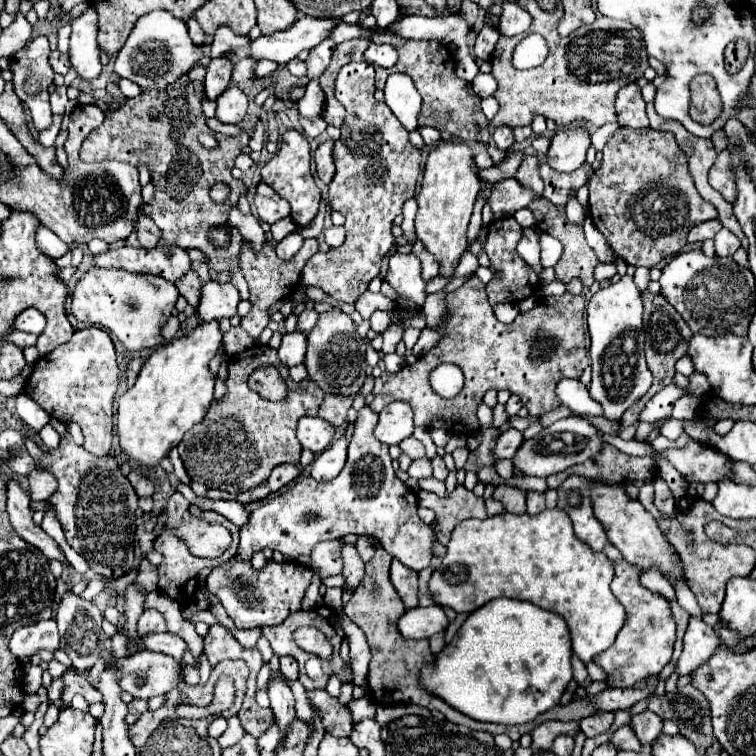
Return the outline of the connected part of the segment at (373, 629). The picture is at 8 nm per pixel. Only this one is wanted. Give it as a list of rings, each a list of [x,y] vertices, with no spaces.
[[[377,548],[375,556],[365,564],[365,578],[357,586],[353,598],[343,606],[345,616],[349,616],[367,636],[367,642],[369,642],[369,648],[371,648],[371,664],[369,664],[367,684],[369,684],[369,692],[373,694],[373,698],[379,704],[417,704],[417,706],[425,706],[429,710],[443,712],[447,716],[447,720],[453,722],[453,724],[461,724],[461,726],[467,726],[471,730],[483,730],[483,732],[489,732],[489,734],[507,734],[513,740],[519,740],[521,734],[525,734],[525,732],[533,732],[533,728],[541,722],[547,722],[547,720],[563,720],[563,722],[575,720],[575,722],[579,722],[581,718],[595,712],[595,708],[591,704],[581,702],[581,700],[573,700],[565,706],[555,706],[553,710],[539,714],[533,722],[527,722],[523,726],[501,726],[501,724],[487,724],[487,722],[471,720],[471,718],[463,716],[461,712],[453,710],[451,706],[445,706],[443,700],[419,690],[419,684],[417,684],[419,670],[425,662],[433,662],[433,654],[429,650],[429,640],[405,640],[395,626],[397,618],[405,612],[405,606],[403,606],[403,602],[401,602],[399,594],[395,592],[391,578],[389,578],[391,558],[393,556],[389,552]]]

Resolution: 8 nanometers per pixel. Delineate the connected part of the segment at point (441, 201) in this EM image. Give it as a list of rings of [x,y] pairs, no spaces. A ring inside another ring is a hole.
[[[443,142],[439,144],[425,162],[421,192],[417,196],[419,212],[415,218],[417,238],[423,246],[439,260],[439,276],[451,278],[459,264],[461,254],[467,250],[467,226],[471,220],[473,204],[479,192],[479,178],[471,170],[473,168],[473,152],[467,144]]]

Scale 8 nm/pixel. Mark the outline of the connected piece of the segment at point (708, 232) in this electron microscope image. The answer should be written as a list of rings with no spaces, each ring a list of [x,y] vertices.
[[[719,220],[701,222],[701,224],[697,224],[697,226],[691,228],[691,232],[689,232],[689,244],[699,244],[699,242],[703,242],[707,238],[713,238],[721,228],[723,226],[721,226]]]

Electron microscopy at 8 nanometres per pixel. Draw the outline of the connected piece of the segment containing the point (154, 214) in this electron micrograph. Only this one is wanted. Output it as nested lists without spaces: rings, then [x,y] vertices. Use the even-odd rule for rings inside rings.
[[[197,64],[193,66],[193,70],[189,70],[189,74],[183,74],[181,78],[177,78],[177,82],[173,82],[173,86],[167,86],[165,90],[145,90],[141,96],[137,98],[127,98],[121,106],[113,106],[109,104],[105,110],[105,122],[95,128],[83,142],[79,158],[83,162],[107,162],[107,160],[117,160],[117,162],[129,162],[133,166],[141,166],[145,164],[151,172],[151,182],[155,188],[153,200],[149,204],[145,204],[145,214],[157,224],[157,228],[161,230],[161,242],[157,246],[181,246],[181,248],[197,248],[203,254],[209,256],[209,272],[211,278],[217,282],[229,282],[239,286],[241,298],[247,300],[247,290],[241,290],[243,280],[241,280],[241,270],[239,270],[239,256],[241,256],[241,246],[243,246],[243,236],[239,234],[237,228],[229,228],[231,234],[231,244],[227,246],[227,250],[219,250],[213,248],[211,242],[207,240],[207,228],[215,226],[215,224],[225,224],[229,220],[229,210],[237,204],[239,196],[247,192],[247,186],[241,180],[235,180],[231,176],[231,168],[235,164],[235,158],[243,152],[243,148],[249,142],[247,132],[241,132],[237,136],[223,136],[213,132],[207,126],[207,118],[201,110],[201,102],[205,98],[205,74],[207,74],[207,66],[205,64]],[[209,132],[211,136],[215,136],[217,146],[215,148],[205,148],[199,142],[199,134]],[[171,180],[179,180],[181,184],[175,186],[173,190],[167,190],[167,182]],[[215,182],[225,182],[231,186],[231,196],[227,198],[225,204],[213,204],[209,198],[209,188]]]

